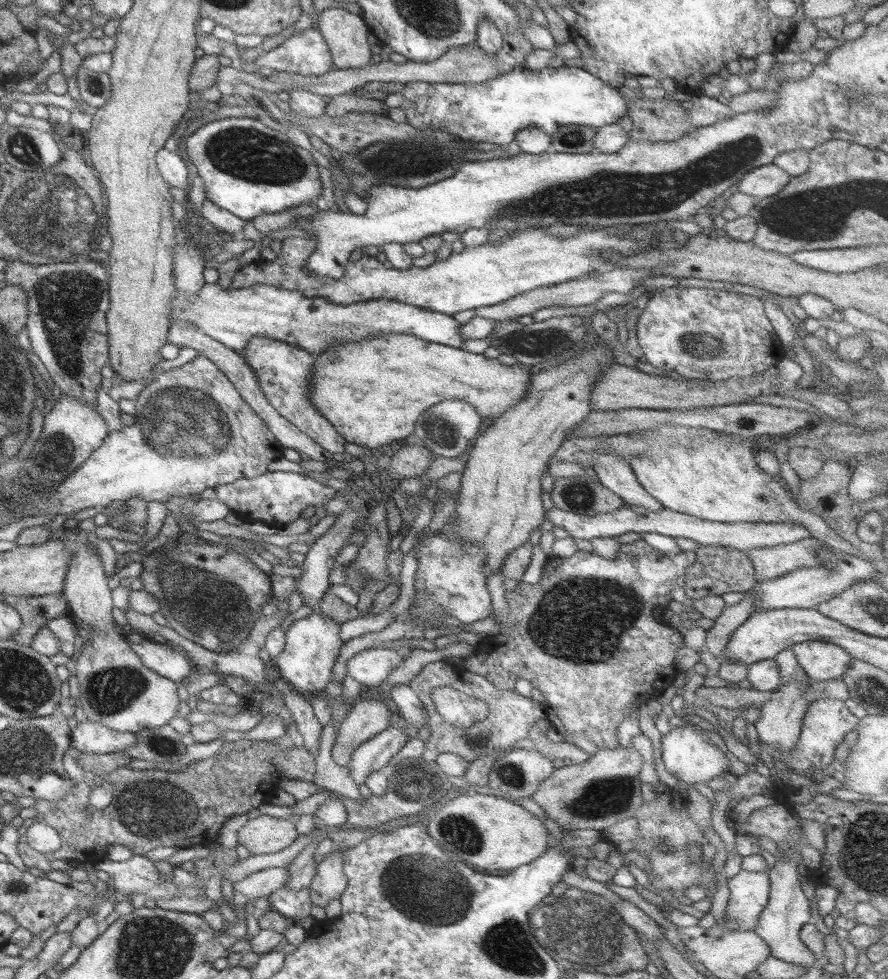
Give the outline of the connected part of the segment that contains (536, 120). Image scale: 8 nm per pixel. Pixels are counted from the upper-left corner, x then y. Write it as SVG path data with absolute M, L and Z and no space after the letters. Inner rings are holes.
M523 64L517 65L502 75L475 84L407 83L399 93L389 93L383 103L388 109L399 108L399 110L403 110L407 124L411 128L421 131L445 129L447 133L451 133L463 141L480 146L485 142L485 144L497 148L499 148L499 144L503 148L512 148L513 137L519 130L535 128L551 135L566 124L596 129L607 124L618 123L619 118L623 118L628 111L626 98L617 91L615 85L608 81L602 81L584 68L563 66L555 70L547 67L541 70L529 70Z

